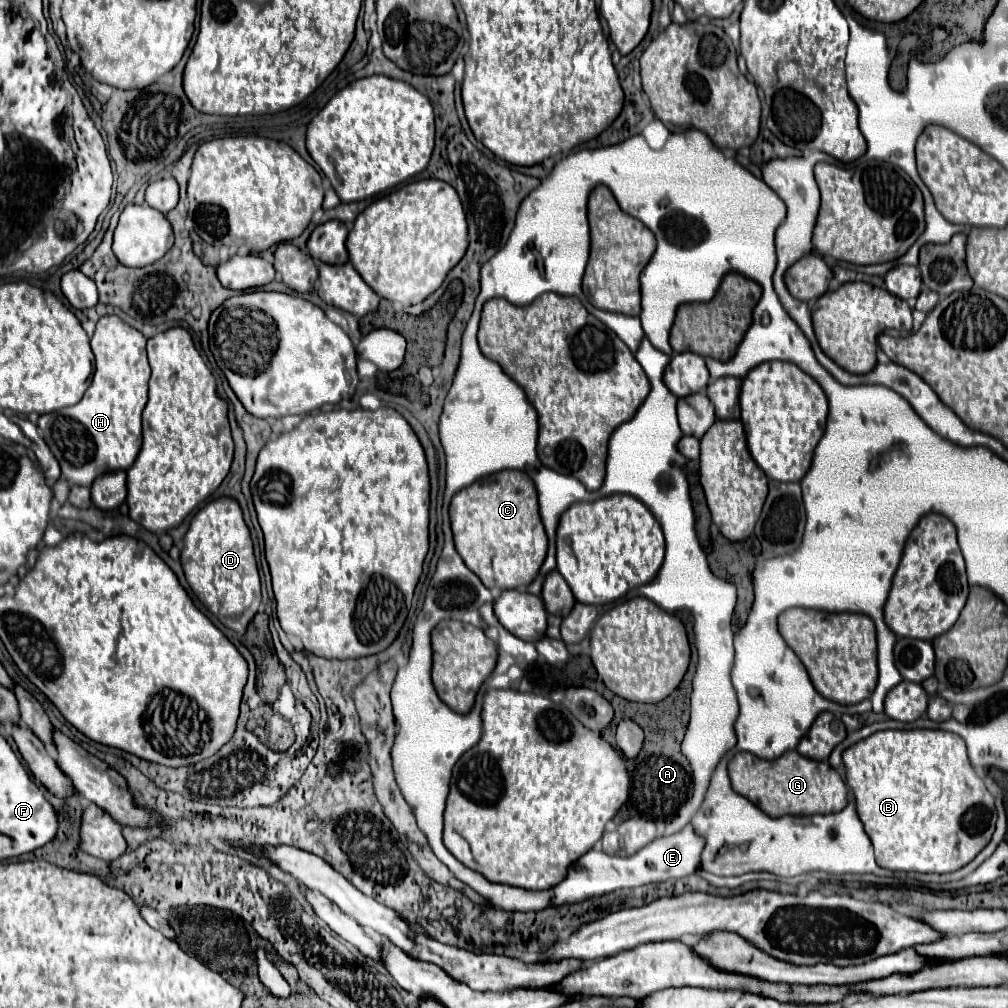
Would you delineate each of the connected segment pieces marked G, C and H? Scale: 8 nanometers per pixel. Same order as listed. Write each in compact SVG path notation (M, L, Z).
M796 750L784 752L772 762L750 752L738 752L728 762L728 774L732 788L772 818L786 814L830 814L846 806L848 788L840 774L828 762L804 758Z
M502 470L456 492L450 502L450 526L464 564L492 592L526 588L546 558L548 538L538 514L536 488L522 470Z
M102 316L90 340L96 356L92 384L74 406L42 414L38 432L46 440L62 468L62 476L72 484L90 486L104 472L128 470L142 444L140 414L148 402L150 366L146 358L146 338L118 316Z

